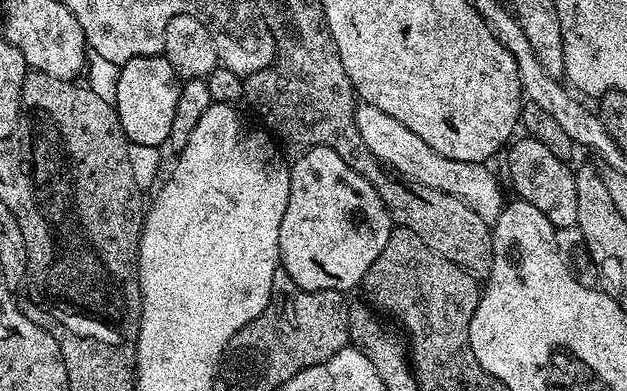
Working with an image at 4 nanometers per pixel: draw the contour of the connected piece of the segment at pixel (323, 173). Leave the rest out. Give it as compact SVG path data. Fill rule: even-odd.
M314 146L314 148L299 154L291 162L290 199L286 203L286 215L282 215L282 227L278 227L278 247L280 248L280 265L290 275L290 279L294 279L294 283L298 283L298 287L341 291L349 291L348 289L354 288L355 285L357 288L363 282L366 271L370 271L370 263L374 263L374 259L378 259L378 255L382 255L382 247L386 247L386 239L390 239L393 228L392 216L388 214L388 209L382 203L378 191L365 177L358 175L358 171L354 171L354 167L350 167L350 163L346 163L346 159L342 159L342 155L338 155L338 151L330 151L330 147L326 146Z

